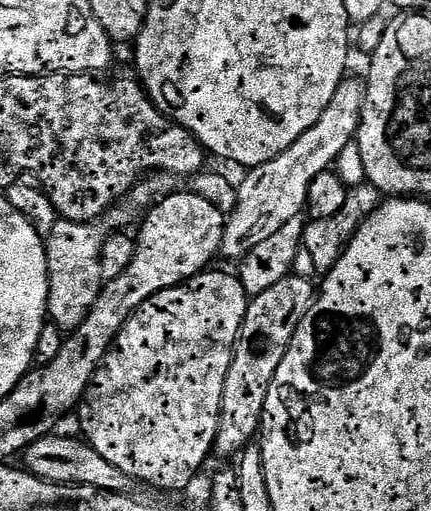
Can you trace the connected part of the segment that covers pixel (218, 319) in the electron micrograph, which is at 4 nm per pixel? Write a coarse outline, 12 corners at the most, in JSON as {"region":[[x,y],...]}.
{"region":[[205,269],[147,299],[78,404],[133,481],[213,454],[250,302]]}

